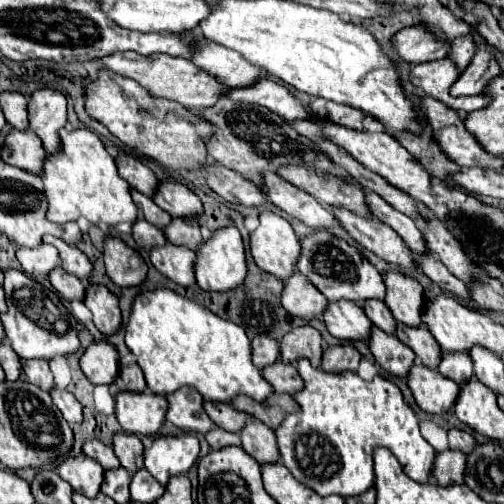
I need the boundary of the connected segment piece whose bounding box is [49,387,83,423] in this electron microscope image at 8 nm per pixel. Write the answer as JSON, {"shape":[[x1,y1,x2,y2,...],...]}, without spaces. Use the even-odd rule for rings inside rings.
{"shape":[[53,387,49,393,51,393,51,397,53,397,53,403,59,407,59,411,63,413,63,417,65,417,69,423,79,423,79,421,83,421,81,403,79,403,67,389]]}

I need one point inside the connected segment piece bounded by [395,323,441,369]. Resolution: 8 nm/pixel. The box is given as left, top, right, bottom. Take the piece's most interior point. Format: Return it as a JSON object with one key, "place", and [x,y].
{"place":[417,338]}

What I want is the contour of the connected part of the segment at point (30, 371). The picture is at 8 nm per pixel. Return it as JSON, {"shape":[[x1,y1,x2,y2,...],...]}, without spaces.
{"shape":[[21,359,21,365,23,365,23,371,27,375,27,379,35,385,39,385,41,389,49,391,55,383,53,383,53,373,49,369,49,363,45,359,29,359,29,361,23,361]]}

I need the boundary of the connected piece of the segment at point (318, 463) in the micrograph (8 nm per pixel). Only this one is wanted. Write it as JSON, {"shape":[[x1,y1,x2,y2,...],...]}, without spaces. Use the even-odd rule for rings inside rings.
{"shape":[[307,359,297,361,297,371,301,379,305,381,305,387,293,395,293,399,299,405,299,413,289,413,275,429,279,453,283,465,307,487,317,491,319,495,341,495,351,497,365,493,365,489,373,487,373,449,375,447,387,447,397,461,401,461,403,471,417,483,425,483,431,477,431,467,435,459,435,449,421,437,419,433,419,421,413,409,403,401,403,395,397,385,387,381,385,377,377,375,371,381,361,379,353,371,343,373,327,373,323,369,315,369]]}

